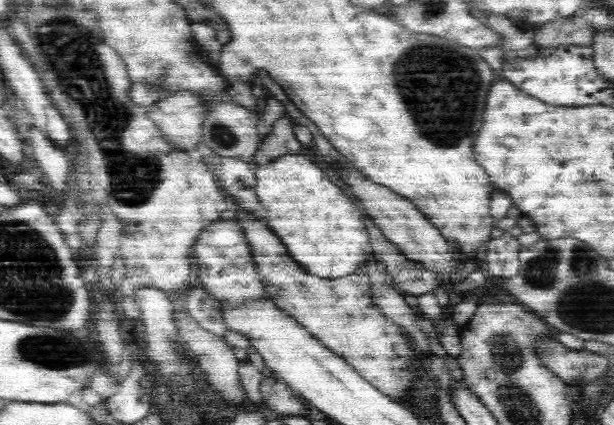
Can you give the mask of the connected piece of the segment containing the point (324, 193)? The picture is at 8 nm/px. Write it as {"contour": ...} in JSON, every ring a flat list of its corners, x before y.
{"contour":[[305,155,283,156,257,167,255,174,260,212,303,272,334,279,362,269,370,242,363,214,315,161]]}

